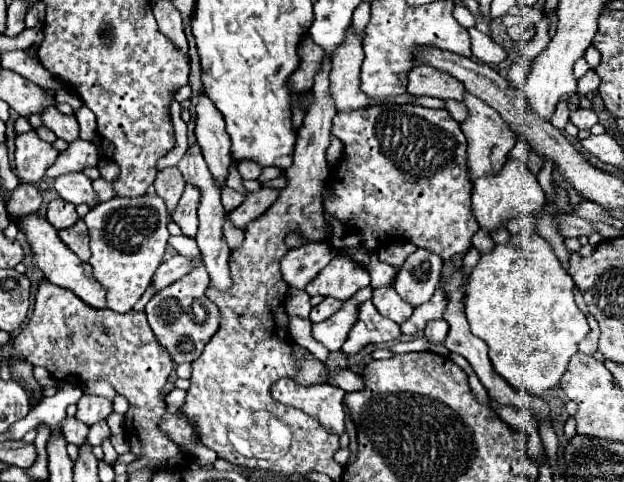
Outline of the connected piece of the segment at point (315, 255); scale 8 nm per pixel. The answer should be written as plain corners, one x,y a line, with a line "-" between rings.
327,241
323,243
307,243
299,249
291,249
283,261
281,271
283,279
289,283
289,287
305,289
305,285
337,255
335,247

